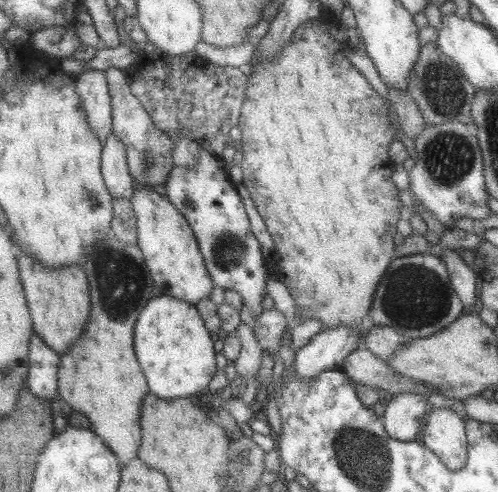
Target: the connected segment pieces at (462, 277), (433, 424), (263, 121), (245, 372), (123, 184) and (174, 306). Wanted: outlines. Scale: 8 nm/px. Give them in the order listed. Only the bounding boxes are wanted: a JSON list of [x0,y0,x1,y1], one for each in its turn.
[[439,250,477,309],[421,407,467,470],[237,19,402,338],[233,322,263,381],[99,131,135,200],[133,295,215,399]]

